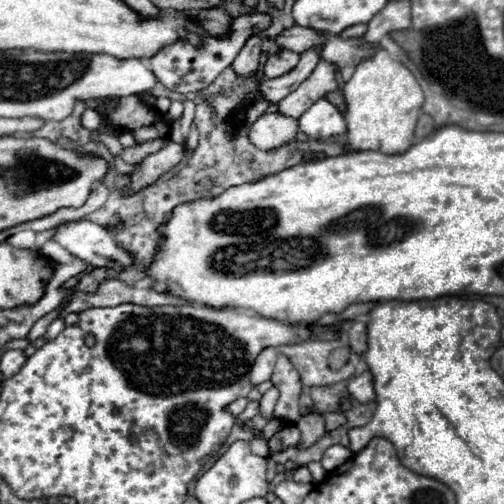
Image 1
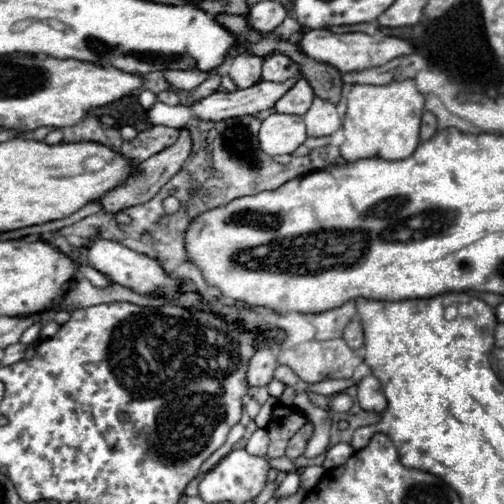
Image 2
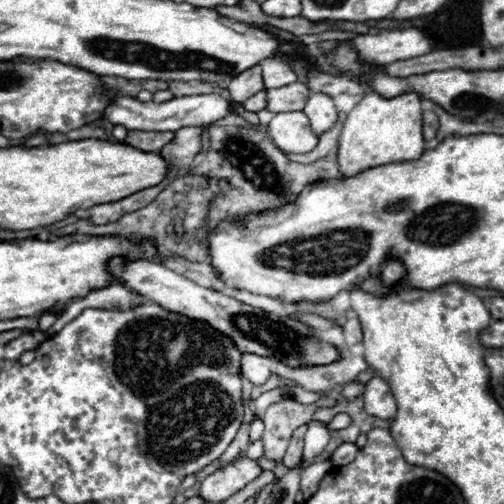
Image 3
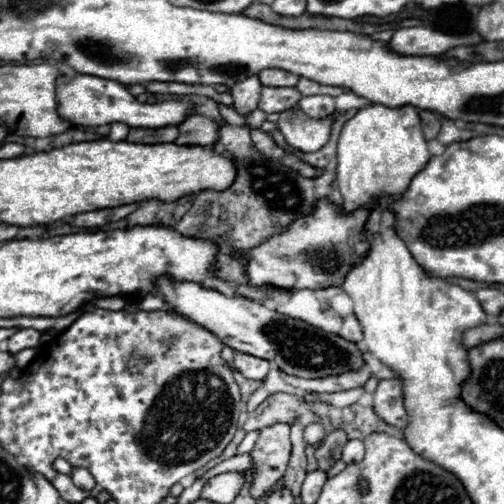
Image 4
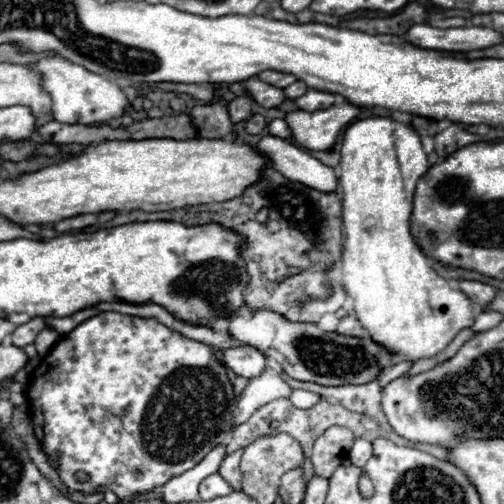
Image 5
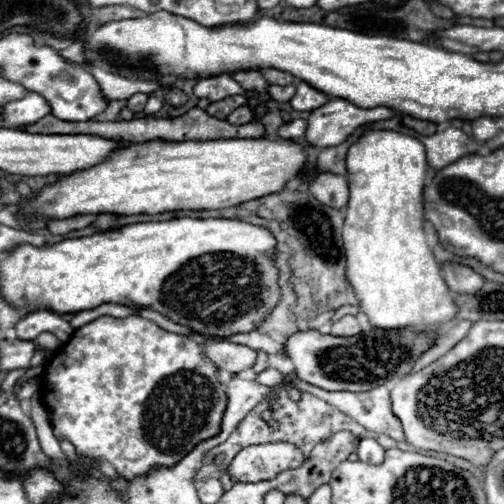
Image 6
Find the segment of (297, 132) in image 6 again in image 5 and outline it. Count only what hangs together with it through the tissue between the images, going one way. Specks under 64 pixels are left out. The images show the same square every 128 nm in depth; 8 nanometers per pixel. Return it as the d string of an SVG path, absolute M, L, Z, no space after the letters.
M272 120L270 124L268 124L268 130L270 130L270 134L272 136L278 136L278 138L292 138L292 130L290 130L290 126L286 124L286 120Z

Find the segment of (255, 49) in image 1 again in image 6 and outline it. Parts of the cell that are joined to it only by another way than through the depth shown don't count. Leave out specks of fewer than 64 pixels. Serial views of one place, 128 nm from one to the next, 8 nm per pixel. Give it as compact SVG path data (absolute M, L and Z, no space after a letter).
M240 106L234 112L230 112L226 120L230 124L248 124L248 122L252 122L252 118L254 118L254 114L252 114L250 106Z

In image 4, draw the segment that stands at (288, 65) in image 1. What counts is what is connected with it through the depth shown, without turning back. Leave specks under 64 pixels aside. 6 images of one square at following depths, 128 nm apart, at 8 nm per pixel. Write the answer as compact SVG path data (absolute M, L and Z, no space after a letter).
M266 68L258 76L264 86L294 86L298 82L296 74L286 70L274 70L274 68Z

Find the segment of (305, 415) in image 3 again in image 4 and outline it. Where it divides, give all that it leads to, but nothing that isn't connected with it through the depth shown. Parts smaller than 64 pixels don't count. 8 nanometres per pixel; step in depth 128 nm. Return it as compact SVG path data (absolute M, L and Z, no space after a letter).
M274 424L260 430L252 456L252 470L254 478L250 484L250 494L254 498L266 496L276 482L284 476L284 470L290 462L292 444L290 444L290 426L288 424Z

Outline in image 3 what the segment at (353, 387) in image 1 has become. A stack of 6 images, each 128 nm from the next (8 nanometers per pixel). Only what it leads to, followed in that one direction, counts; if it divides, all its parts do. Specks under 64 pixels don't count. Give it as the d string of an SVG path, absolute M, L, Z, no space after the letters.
M376 376L372 378L364 388L364 408L368 414L382 418L382 420L394 420L396 418L396 400L390 392L390 384Z

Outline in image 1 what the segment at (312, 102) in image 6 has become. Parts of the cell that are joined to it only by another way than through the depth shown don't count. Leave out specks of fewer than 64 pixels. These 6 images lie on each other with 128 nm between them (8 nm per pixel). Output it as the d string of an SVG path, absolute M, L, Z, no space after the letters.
M320 98L308 112L300 116L300 130L310 138L330 138L346 132L344 116L326 98Z

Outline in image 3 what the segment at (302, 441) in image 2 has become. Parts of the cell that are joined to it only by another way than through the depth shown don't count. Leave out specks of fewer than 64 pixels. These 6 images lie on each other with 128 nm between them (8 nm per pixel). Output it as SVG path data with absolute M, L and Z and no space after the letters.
M306 426L296 428L294 434L292 434L292 440L290 440L290 446L288 446L288 450L286 450L284 466L290 468L290 470L298 468L300 462L302 462L302 444L304 444L302 438L304 438L304 432L306 432Z

